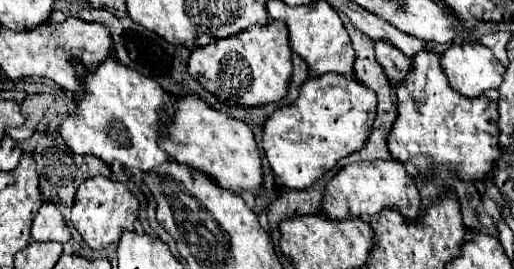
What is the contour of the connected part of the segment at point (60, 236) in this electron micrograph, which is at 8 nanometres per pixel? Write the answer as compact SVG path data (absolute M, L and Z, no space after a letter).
M51 201L43 203L37 217L33 219L31 237L35 241L59 241L59 243L67 243L71 239L69 225L63 219L57 203Z

